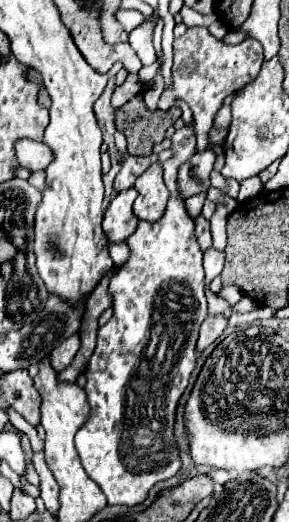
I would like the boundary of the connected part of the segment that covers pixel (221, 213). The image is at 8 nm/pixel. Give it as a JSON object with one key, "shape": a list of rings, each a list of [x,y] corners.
{"shape":[[[218,203],[216,213],[214,213],[214,215],[212,215],[212,219],[210,219],[210,231],[213,247],[220,249],[220,251],[225,249],[227,245],[226,217],[228,217],[228,211]]]}

